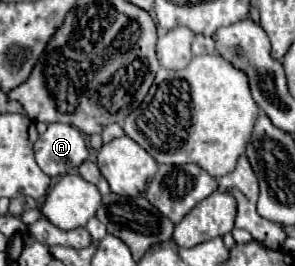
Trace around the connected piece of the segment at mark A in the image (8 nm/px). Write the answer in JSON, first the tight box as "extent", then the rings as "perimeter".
{"extent":[34,124,88,178],"perimeter":[[[50,124],[48,130],[34,142],[34,154],[36,164],[50,178],[72,172],[88,158],[82,134],[68,124]]]}

